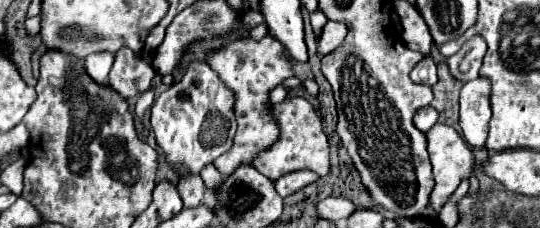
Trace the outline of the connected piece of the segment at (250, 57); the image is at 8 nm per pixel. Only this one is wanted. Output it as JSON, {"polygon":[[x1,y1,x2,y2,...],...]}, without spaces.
{"polygon":[[244,34,242,38,230,40,222,48,208,52,206,62,220,76,220,80,234,92,234,114,238,120,234,144,224,156,214,160,218,172,222,172,222,176,228,178,242,164,252,164,260,152,268,150,280,138,280,126,272,114,270,90,282,84,286,78,292,78,294,68,284,46,272,34,266,34,262,40,254,40,250,38,250,34]]}

